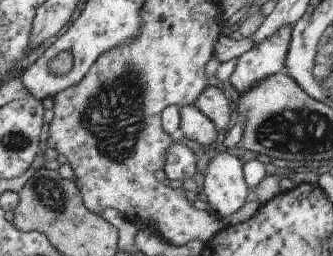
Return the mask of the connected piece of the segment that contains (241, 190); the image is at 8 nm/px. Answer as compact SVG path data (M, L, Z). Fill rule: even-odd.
M229 153L215 156L205 171L204 205L220 218L241 210L248 201L249 186L239 159Z

